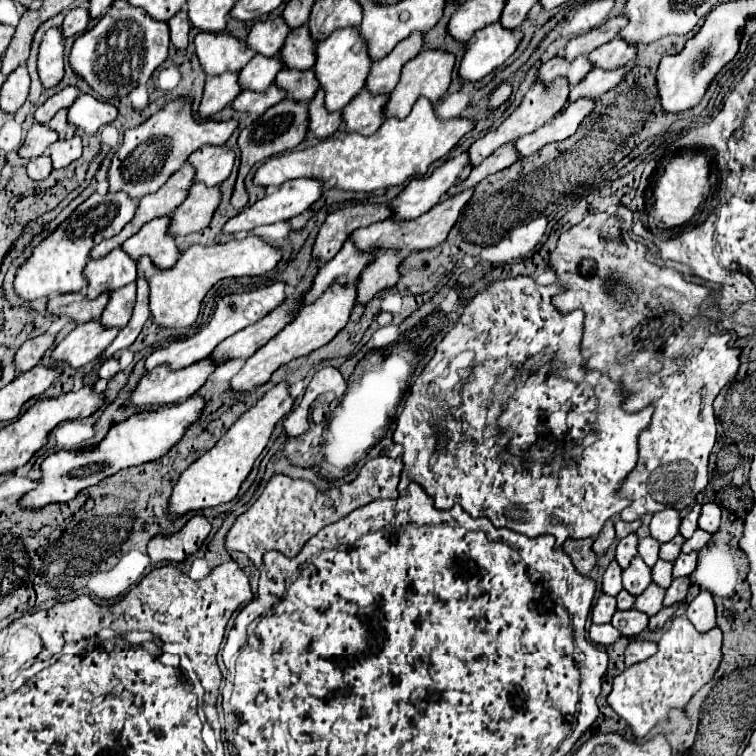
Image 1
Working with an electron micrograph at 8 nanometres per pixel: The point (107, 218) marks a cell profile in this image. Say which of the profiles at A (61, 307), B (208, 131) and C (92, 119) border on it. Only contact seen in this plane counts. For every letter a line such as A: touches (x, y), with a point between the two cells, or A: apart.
A: touches (66, 293)
B: touches (125, 193)
C: apart

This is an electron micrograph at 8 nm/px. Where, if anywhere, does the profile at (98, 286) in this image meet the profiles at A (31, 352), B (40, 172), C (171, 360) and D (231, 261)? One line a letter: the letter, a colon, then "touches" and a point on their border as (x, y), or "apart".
A: apart
B: apart
C: apart
D: touches (136, 268)

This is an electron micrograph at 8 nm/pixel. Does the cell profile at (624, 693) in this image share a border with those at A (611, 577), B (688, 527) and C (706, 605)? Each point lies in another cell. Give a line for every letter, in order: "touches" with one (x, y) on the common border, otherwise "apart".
A: apart
B: apart
C: touches (695, 627)

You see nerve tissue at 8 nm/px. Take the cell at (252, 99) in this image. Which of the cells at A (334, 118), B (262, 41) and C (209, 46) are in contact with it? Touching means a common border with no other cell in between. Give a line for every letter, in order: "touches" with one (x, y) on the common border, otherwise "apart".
A: apart
B: apart
C: apart

